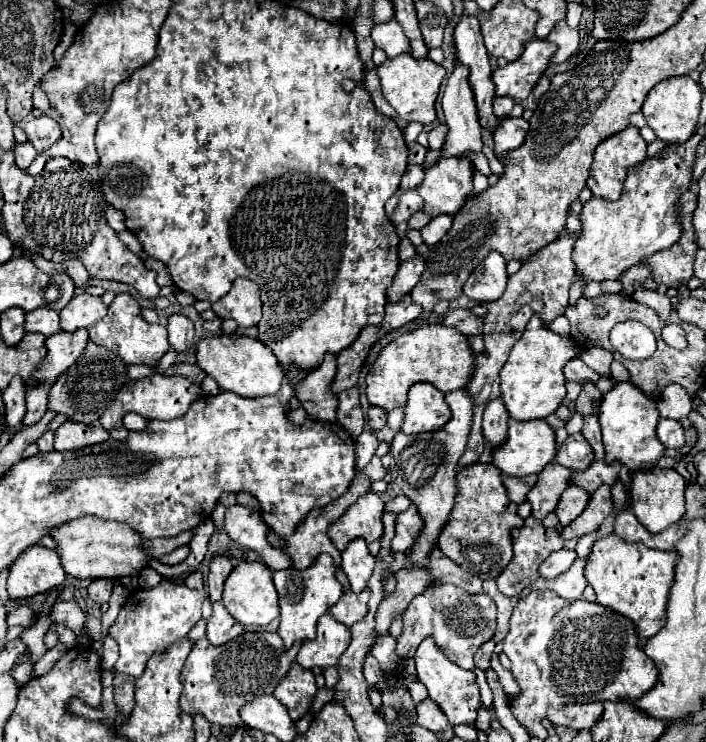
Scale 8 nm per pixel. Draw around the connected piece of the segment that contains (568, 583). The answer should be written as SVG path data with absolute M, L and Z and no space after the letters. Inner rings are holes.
M574 560L574 564L570 566L570 570L566 570L564 574L560 574L554 580L544 580L538 578L536 584L532 584L526 592L534 590L534 588L542 588L542 590L554 590L560 598L564 598L566 602L574 602L578 598L582 598L582 592L586 588L586 578L584 578L584 564L586 560Z

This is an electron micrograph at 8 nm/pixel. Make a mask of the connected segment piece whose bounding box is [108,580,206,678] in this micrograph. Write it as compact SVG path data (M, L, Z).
M164 580L148 590L132 592L132 598L122 606L118 618L108 628L108 636L112 636L120 646L120 658L114 664L114 672L138 678L152 654L162 652L166 646L184 638L202 618L200 608L204 600L206 590L190 590L184 584L172 584L170 580Z

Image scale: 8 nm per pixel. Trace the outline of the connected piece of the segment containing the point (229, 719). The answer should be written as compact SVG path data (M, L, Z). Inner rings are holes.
M244 632L236 640L230 640L222 646L212 646L206 638L198 640L186 658L182 668L184 692L180 696L180 708L186 714L202 714L210 724L220 726L240 726L240 708L248 700L254 700L260 694L272 694L280 680L290 670L300 642L292 648L284 648L278 632ZM280 664L280 668L274 668Z

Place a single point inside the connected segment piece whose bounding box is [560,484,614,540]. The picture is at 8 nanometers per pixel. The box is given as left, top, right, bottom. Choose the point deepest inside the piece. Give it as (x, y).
(600, 505)

